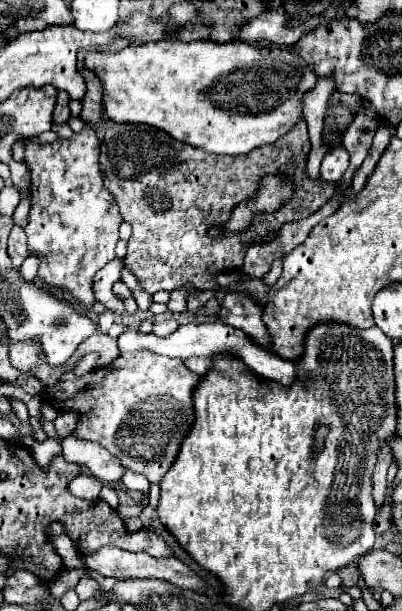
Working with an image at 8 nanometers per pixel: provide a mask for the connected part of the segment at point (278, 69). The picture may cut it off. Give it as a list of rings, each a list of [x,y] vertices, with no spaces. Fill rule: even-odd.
[[[158,40],[158,42],[146,42],[140,46],[128,46],[120,52],[88,52],[84,58],[84,64],[88,70],[92,70],[100,82],[102,82],[102,106],[104,112],[108,116],[108,120],[116,122],[116,124],[148,124],[154,126],[158,130],[168,132],[174,140],[184,142],[188,146],[194,146],[202,152],[208,154],[228,154],[228,156],[240,156],[240,154],[248,154],[250,150],[258,148],[258,146],[266,146],[276,142],[282,134],[286,134],[296,122],[298,118],[302,118],[302,96],[306,92],[310,92],[316,86],[316,74],[314,70],[302,60],[298,58],[298,54],[294,54],[292,50],[282,50],[276,46],[254,46],[248,42],[228,42],[228,44],[216,44],[216,42],[206,42],[206,40],[198,40],[198,42],[170,42],[170,40]]]

